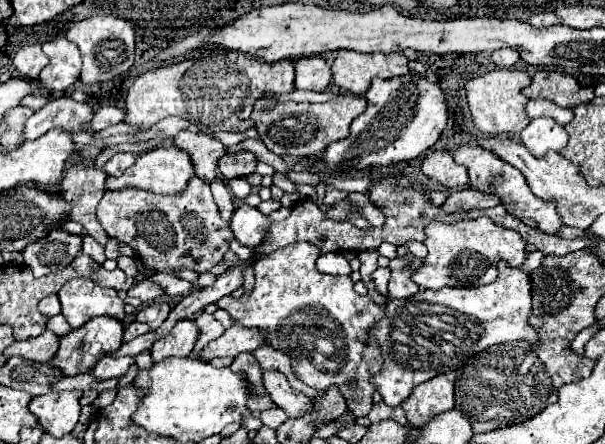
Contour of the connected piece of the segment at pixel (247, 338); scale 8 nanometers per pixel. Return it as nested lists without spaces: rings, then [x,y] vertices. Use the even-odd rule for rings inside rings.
[[[234,323],[224,331],[224,335],[220,335],[218,339],[210,341],[204,347],[202,359],[210,361],[212,357],[236,357],[238,353],[244,353],[244,351],[250,353],[266,341],[264,333],[260,331],[262,329],[244,329],[242,325]]]

